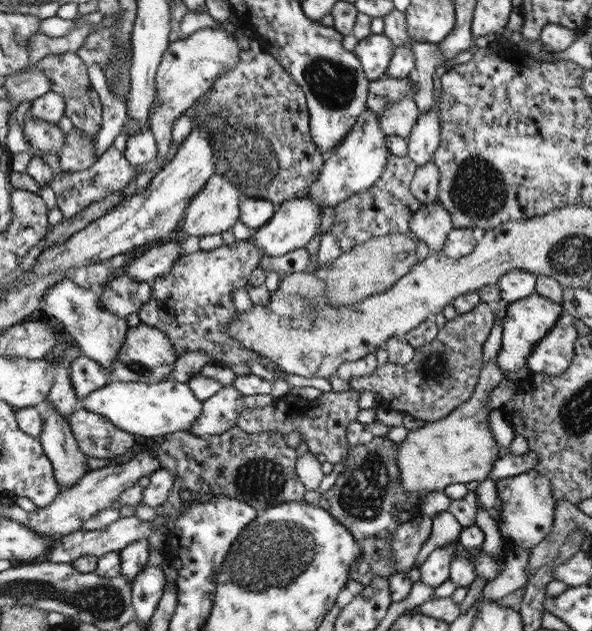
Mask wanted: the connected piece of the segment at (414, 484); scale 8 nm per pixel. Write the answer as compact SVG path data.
M496 359L484 363L478 384L466 402L462 402L447 417L408 431L396 453L406 492L418 494L422 498L430 492L444 491L450 484L468 484L472 480L481 482L488 478L494 461L501 456L501 448L490 430L490 412L494 408L488 400L491 399L493 388L503 378L504 371Z

